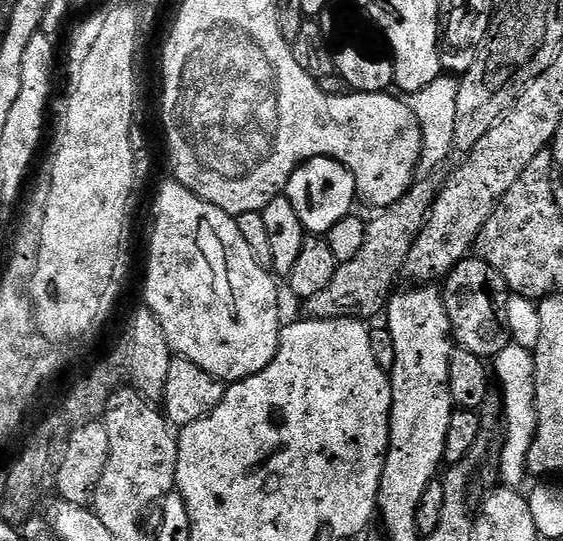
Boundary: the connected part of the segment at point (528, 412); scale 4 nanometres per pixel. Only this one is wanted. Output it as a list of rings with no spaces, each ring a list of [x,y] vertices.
[[[512,342],[493,358],[493,376],[497,381],[498,391],[503,397],[503,418],[505,421],[505,446],[501,450],[501,470],[499,479],[508,488],[516,490],[524,486],[523,479],[528,479],[527,459],[529,446],[537,430],[537,410],[535,409],[535,358],[530,348],[522,348]]]

